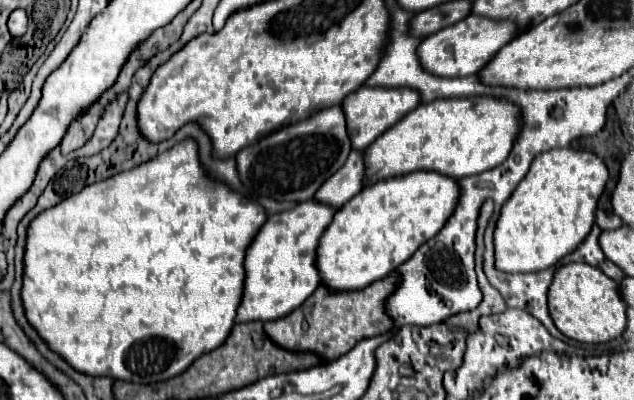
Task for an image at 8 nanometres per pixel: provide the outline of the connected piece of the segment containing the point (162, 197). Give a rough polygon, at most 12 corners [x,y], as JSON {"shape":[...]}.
{"shape":[[194,140],[42,210],[26,320],[82,374],[218,348],[266,212]]}

